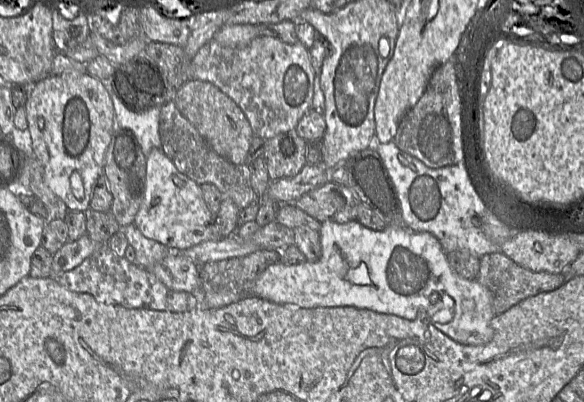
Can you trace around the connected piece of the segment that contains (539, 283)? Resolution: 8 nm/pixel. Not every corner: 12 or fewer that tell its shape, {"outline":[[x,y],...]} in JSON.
{"outline":[[502,252],[480,258],[477,281],[498,315],[561,287],[566,271],[533,272]]}

